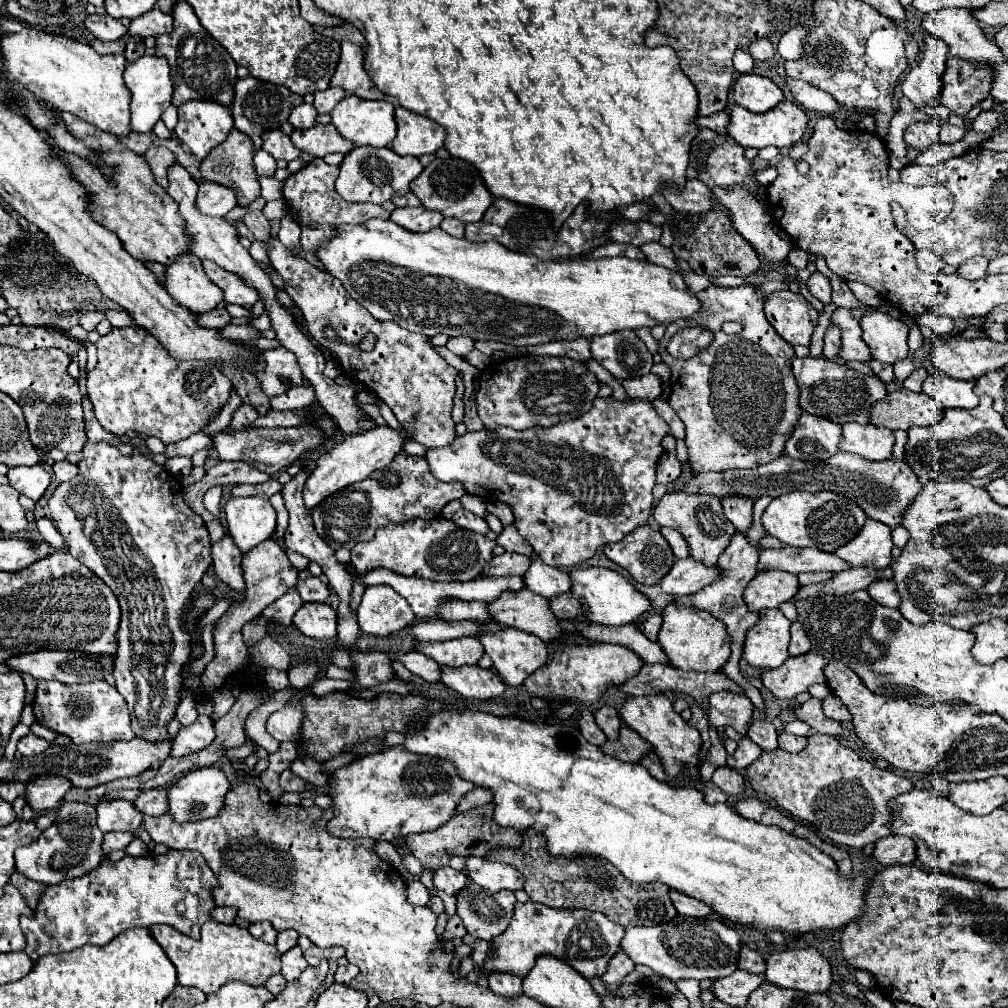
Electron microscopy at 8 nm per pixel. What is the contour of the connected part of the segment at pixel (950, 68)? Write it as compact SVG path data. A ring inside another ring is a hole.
M951 56L947 60L939 102L953 114L965 116L973 106L989 98L993 74L991 66L985 68L985 64L973 64L959 56Z

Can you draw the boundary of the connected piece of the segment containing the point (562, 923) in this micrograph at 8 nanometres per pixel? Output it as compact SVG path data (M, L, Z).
M533 900L525 904L517 902L515 916L509 928L501 936L493 938L491 942L491 952L495 954L495 958L487 956L485 976L489 972L501 970L501 972L513 972L523 978L533 968L537 956L541 954L551 954L567 962L585 978L601 976L607 970L609 960L617 954L619 942L623 936L625 936L625 928L611 922L601 912L591 912L583 908L581 910L569 910L569 908L557 910L545 904L537 904Z

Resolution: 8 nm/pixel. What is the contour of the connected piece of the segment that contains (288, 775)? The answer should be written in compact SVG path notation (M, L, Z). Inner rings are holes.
M283 770L279 774L279 786L285 790L285 792L303 792L305 790L305 780L295 776L291 770Z

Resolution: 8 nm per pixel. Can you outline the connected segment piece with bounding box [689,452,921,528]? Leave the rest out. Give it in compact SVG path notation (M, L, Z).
M837 452L829 460L821 460L821 462L793 460L783 454L777 460L753 470L727 470L727 472L715 472L715 476L707 476L705 472L699 472L695 478L689 476L689 488L693 488L693 492L703 492L703 490L713 492L713 496L717 498L729 494L741 494L747 498L761 498L769 494L777 498L793 490L807 490L807 492L831 490L853 498L869 518L883 522L891 528L897 528L901 526L903 512L913 504L915 496L921 492L921 482L913 474L913 470L901 460L891 458L881 462L869 462L853 454Z

